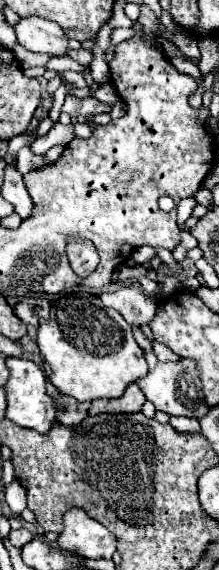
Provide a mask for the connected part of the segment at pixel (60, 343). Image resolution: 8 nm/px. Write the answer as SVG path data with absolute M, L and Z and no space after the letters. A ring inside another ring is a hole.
M72 292L60 296L46 320L38 326L38 348L48 380L60 394L72 396L78 402L96 398L118 398L130 382L148 372L142 348L132 336L132 326L118 314L106 308L98 296L88 292Z

